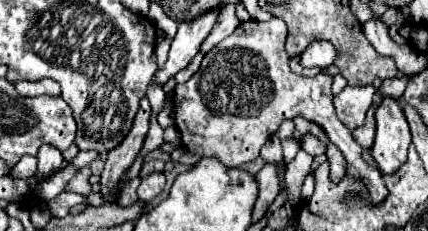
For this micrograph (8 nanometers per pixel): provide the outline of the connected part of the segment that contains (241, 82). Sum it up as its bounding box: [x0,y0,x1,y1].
[173,20,389,206]

